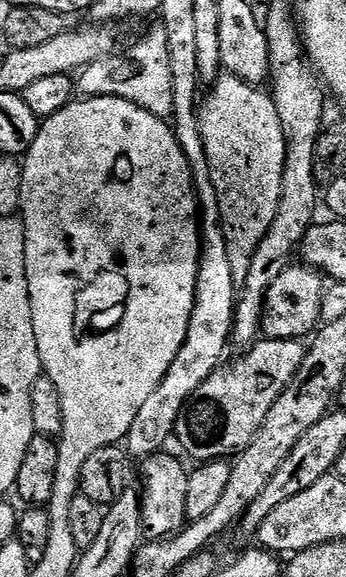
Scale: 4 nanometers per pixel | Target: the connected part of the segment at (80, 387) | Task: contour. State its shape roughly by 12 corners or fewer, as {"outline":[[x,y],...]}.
{"outline":[[117,95],[23,156],[24,286],[79,492],[185,350],[176,132]]}

